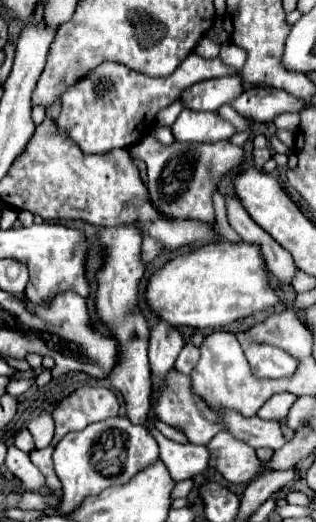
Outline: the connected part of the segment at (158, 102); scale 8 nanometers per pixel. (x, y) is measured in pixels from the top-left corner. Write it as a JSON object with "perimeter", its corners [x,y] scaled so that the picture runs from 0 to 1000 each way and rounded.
{"perimeter":[[[604,100],[560,126],[547,146],[528,149],[459,146],[446,138],[402,130],[396,123],[339,115],[332,123],[313,123],[294,138],[282,138],[263,153],[199,172],[180,241],[206,245],[206,253],[218,253],[231,272],[244,272],[244,280],[263,291],[307,295],[345,291],[358,284],[408,284],[478,257],[478,249],[491,245],[497,215],[554,195],[579,180],[579,172],[623,157],[693,149],[737,138],[744,134],[731,126],[712,126],[699,111],[649,115],[617,100]]]}

